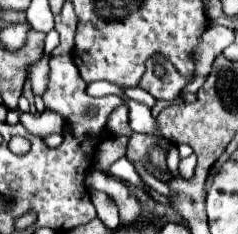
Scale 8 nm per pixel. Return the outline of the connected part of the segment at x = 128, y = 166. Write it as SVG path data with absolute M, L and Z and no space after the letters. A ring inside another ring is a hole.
M119 158L119 160L107 170L107 174L115 176L115 178L119 178L119 180L125 180L125 182L129 182L129 184L141 188L141 190L143 190L143 186L145 186L143 180L139 178L139 174L135 172L133 164L131 164L127 158Z

